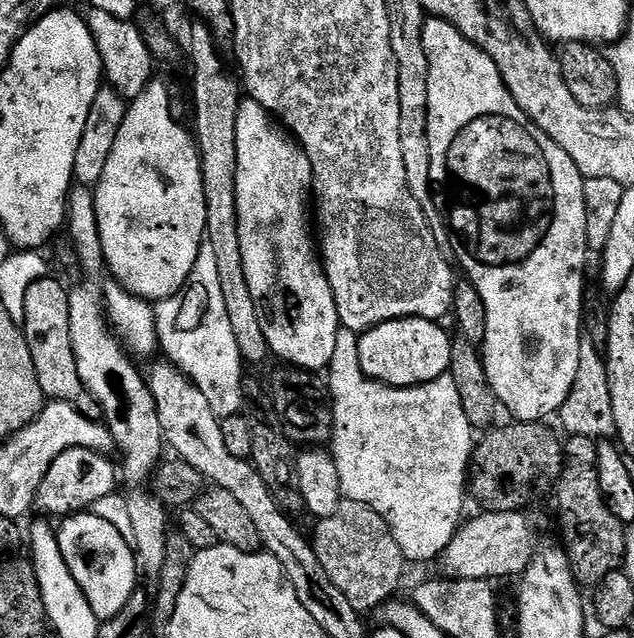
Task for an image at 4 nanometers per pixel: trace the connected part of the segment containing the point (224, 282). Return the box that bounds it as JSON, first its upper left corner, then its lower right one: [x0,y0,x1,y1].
[185,23,269,366]

